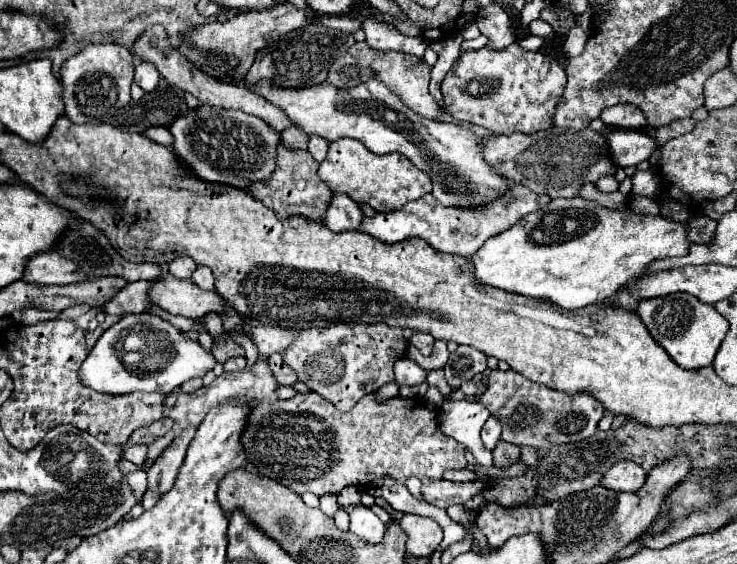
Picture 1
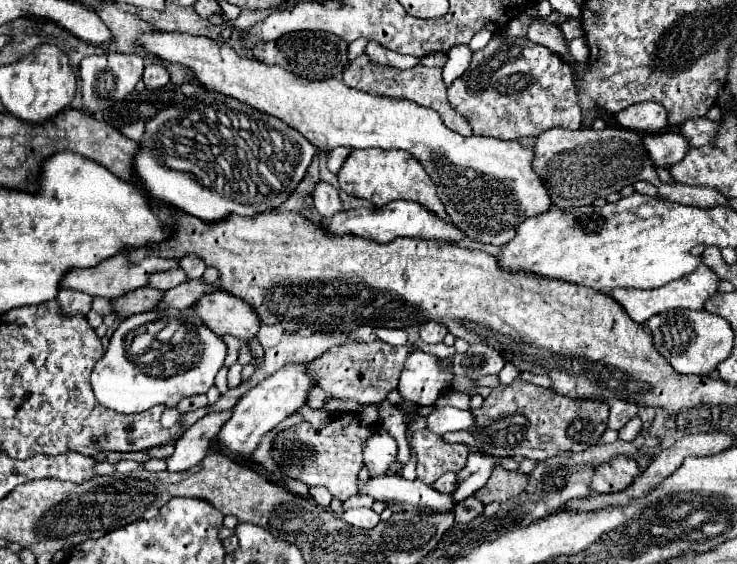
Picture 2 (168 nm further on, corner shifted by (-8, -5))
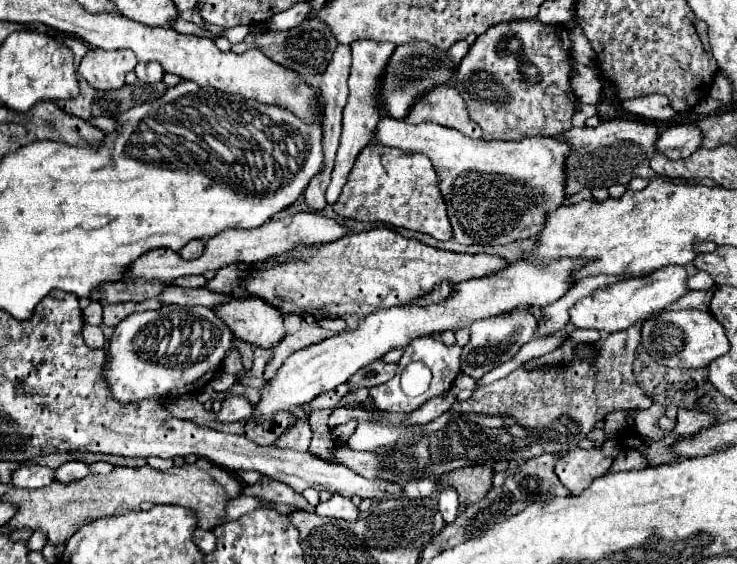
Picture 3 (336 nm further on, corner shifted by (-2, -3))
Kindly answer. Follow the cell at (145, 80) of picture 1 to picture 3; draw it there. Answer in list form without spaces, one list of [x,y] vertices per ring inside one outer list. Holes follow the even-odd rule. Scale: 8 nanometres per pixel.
[[[156,61],[138,63],[134,71],[136,71],[138,79],[144,83],[158,83],[158,81],[162,81],[162,75],[164,75],[164,69],[160,69],[160,65]]]

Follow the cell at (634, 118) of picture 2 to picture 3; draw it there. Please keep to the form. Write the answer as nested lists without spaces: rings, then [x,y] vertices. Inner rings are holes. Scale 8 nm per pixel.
[[[648,95],[648,97],[638,97],[638,99],[626,99],[626,101],[622,101],[622,109],[634,117],[642,117],[648,121],[668,121],[676,115],[668,97],[664,97],[664,95]]]

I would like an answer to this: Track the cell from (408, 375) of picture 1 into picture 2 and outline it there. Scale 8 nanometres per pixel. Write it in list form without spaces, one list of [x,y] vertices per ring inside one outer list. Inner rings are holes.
[[[414,351],[402,369],[398,391],[416,405],[434,405],[436,399],[450,387],[452,369],[442,369],[436,357]]]

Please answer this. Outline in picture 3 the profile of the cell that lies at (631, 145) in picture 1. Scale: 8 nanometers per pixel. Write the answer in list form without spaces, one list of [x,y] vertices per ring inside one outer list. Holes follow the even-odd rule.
[[[692,123],[672,125],[660,133],[658,151],[670,159],[682,159],[692,155],[696,149],[700,149],[702,139],[704,139],[704,133],[700,131],[700,127]]]

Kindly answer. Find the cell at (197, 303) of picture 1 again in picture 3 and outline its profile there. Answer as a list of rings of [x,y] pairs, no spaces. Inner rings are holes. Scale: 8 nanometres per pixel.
[[[260,297],[232,299],[216,315],[230,325],[236,339],[258,345],[262,349],[272,349],[284,335],[284,313]]]

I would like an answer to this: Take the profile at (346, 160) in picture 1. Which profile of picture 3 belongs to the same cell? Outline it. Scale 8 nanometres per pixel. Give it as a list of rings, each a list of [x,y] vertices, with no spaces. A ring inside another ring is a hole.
[[[370,143],[358,155],[342,195],[332,205],[334,213],[354,221],[382,221],[386,225],[428,233],[434,239],[448,241],[452,227],[446,215],[446,203],[438,189],[438,175],[432,161],[420,153],[404,153],[382,143]]]

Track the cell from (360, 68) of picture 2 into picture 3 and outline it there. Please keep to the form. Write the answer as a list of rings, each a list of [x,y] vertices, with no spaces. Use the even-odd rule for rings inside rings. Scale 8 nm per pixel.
[[[444,85],[426,93],[412,107],[412,113],[406,117],[406,121],[412,125],[432,121],[450,129],[458,129],[472,139],[482,139],[480,125],[468,117],[466,103],[452,85]]]

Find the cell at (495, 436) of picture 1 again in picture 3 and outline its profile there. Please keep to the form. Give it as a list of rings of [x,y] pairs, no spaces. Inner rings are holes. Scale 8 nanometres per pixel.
[[[444,489],[438,495],[438,511],[444,517],[444,523],[452,523],[458,517],[458,495],[454,489]]]

